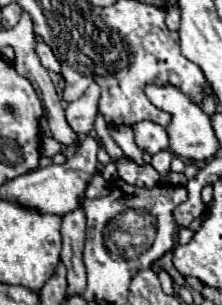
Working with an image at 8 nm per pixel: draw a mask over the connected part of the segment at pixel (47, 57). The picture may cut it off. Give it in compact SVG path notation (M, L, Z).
M39 41L37 45L35 45L35 49L37 49L37 57L39 57L39 61L41 61L41 65L45 67L45 69L49 69L49 71L55 71L55 73L59 73L59 61L55 59L55 55L53 55L53 51L43 43L43 41Z

